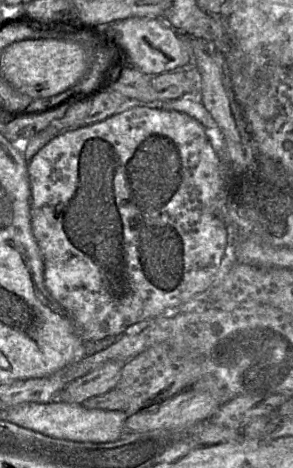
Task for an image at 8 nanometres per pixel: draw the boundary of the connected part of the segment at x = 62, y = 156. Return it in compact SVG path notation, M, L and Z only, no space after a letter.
M147 106L131 107L117 113L101 122L89 126L63 131L41 148L38 153L28 161L28 174L31 187L31 227L33 235L40 248L44 262L44 282L53 299L63 307L70 316L77 335L86 343L94 343L105 338L119 336L132 325L160 316L172 317L177 311L192 299L205 293L212 285L215 285L215 276L222 262L225 247L227 245L227 232L221 219L222 198L224 191L224 176L220 168L220 158L206 135L204 127L194 118L177 111L162 108L150 108Z

